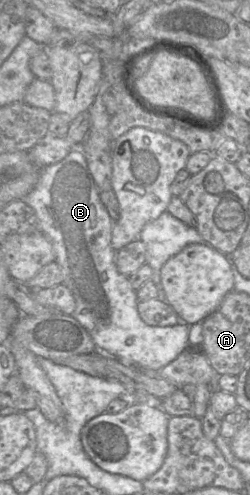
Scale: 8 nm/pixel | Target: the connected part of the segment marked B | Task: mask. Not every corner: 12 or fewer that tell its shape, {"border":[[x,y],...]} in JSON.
{"border":[[83,153],[22,200],[96,349],[157,371],[190,325],[140,318]]}

